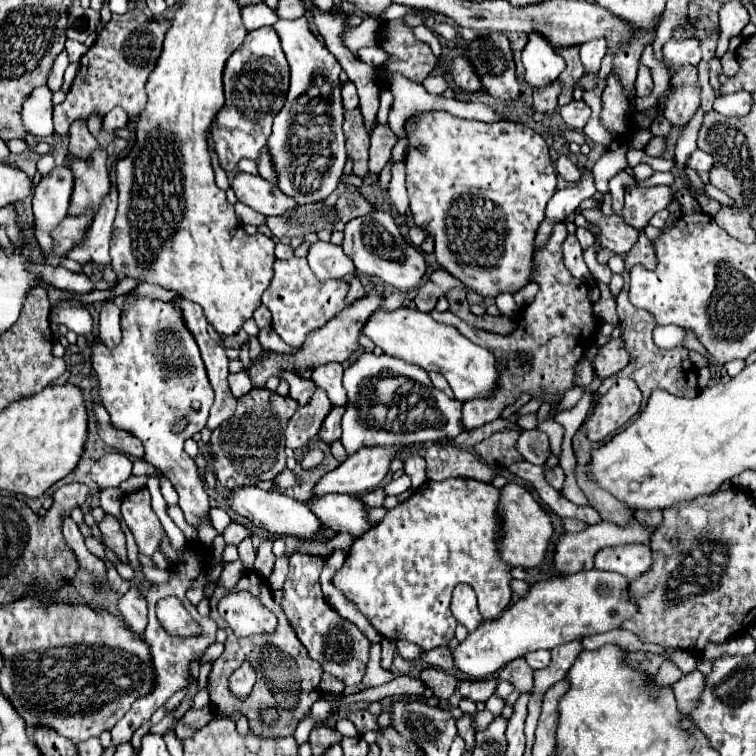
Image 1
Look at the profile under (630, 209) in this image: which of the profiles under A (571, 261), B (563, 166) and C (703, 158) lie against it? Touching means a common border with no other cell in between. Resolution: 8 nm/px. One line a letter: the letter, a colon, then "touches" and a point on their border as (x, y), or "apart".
A: apart
B: apart
C: apart

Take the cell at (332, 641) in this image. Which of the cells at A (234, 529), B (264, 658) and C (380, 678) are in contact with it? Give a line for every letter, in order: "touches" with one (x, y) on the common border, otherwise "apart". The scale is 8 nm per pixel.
A: apart
B: touches (299, 639)
C: touches (366, 670)

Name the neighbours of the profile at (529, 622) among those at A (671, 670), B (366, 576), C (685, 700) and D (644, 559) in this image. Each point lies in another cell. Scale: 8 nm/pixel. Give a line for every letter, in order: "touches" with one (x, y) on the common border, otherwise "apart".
A: apart
B: touches (498, 616)
C: apart
D: touches (613, 571)

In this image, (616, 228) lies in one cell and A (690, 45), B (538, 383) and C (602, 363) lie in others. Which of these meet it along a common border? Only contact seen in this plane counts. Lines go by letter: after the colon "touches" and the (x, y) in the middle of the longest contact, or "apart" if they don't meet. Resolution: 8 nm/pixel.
A: apart
B: apart
C: apart

